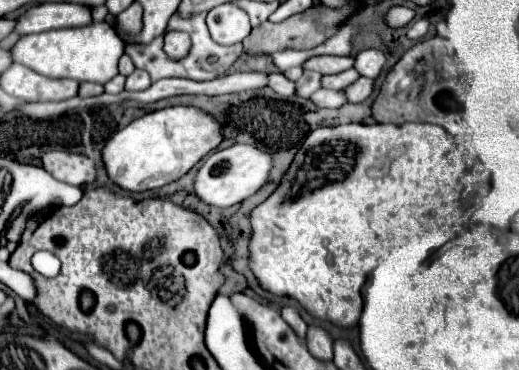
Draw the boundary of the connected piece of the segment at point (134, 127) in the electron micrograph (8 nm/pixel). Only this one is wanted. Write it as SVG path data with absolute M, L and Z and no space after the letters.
M172 106L144 114L116 132L102 148L102 162L108 178L116 186L126 192L146 192L182 178L220 140L220 124L212 116L192 106Z

